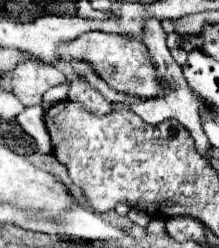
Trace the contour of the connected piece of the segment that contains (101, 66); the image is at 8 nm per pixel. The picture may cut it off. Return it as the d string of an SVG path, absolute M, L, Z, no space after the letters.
M90 31L90 33L84 33L82 37L78 37L76 41L60 47L58 55L60 55L60 59L68 59L68 61L70 59L90 61L94 65L94 69L98 71L98 75L110 87L114 87L118 91L140 95L144 99L158 97L164 91L164 85L156 75L156 67L154 67L150 53L148 53L148 47L136 37L118 35L118 33L104 33L104 31Z

